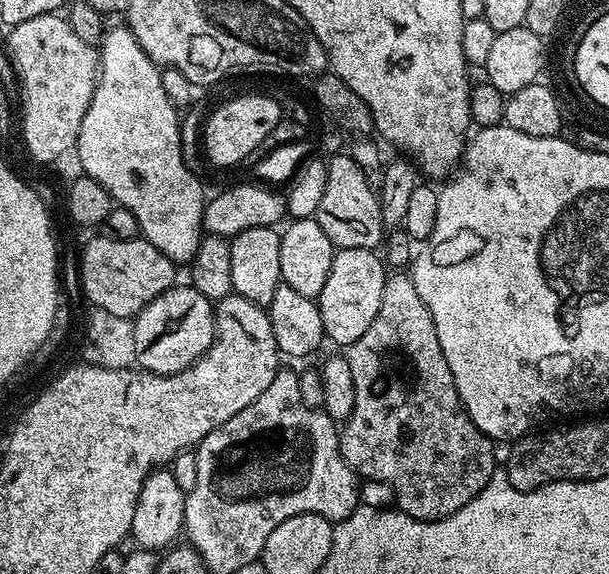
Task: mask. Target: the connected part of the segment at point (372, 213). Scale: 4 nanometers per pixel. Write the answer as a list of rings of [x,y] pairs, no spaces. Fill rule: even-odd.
[[[349,153],[333,154],[326,160],[327,180],[321,205],[314,213],[315,220],[325,229],[325,237],[336,249],[372,249],[384,242],[385,228],[382,221],[380,196],[373,187],[372,180],[359,167]]]

